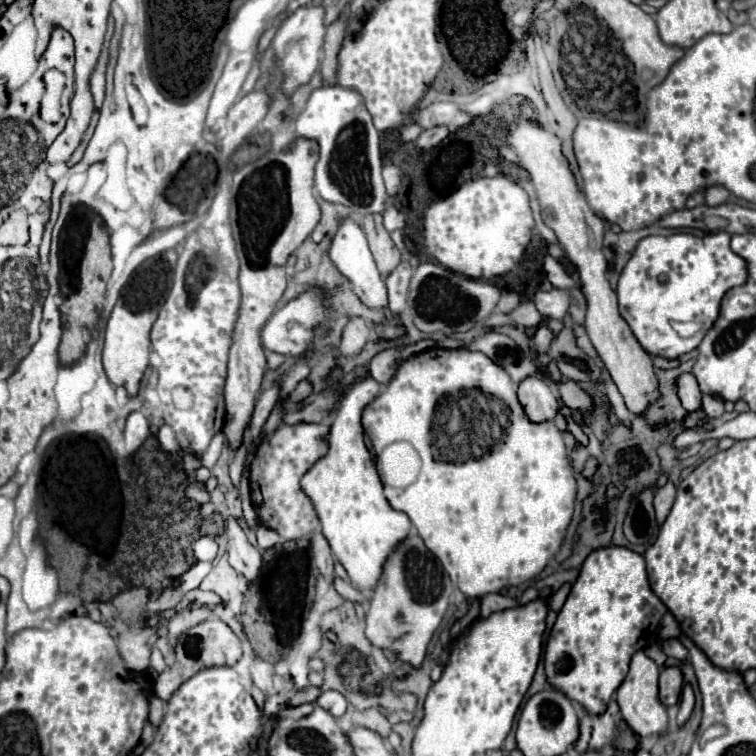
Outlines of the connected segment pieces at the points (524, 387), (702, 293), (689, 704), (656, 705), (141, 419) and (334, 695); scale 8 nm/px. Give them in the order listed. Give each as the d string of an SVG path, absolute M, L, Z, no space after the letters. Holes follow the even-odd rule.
M528 376L520 382L518 400L532 422L552 420L558 412L558 402L554 394L550 392L546 380L538 376Z
M716 232L706 236L694 236L694 234L670 234L670 236L646 236L638 242L632 258L624 266L620 280L618 280L618 306L622 318L628 322L630 330L642 344L642 348L652 356L664 356L664 358L678 358L690 350L694 350L702 342L702 334L714 324L714 320L720 314L720 302L724 294L734 288L742 286L746 282L746 260L742 256L734 256L730 252L730 234L728 232ZM670 320L686 322L686 320L698 320L704 322L704 330L698 332L694 338L680 338L672 326Z
M684 686L682 690L682 704L680 704L680 712L676 716L676 722L678 722L678 728L682 728L686 724L686 720L690 718L694 710L694 694L692 694L692 688L690 686Z
M636 652L632 656L628 674L616 692L618 692L616 702L620 706L622 718L640 738L662 736L668 730L668 712L666 712L666 706L658 700L658 666L644 652Z
M132 412L126 420L126 430L124 430L124 450L126 456L132 456L150 436L150 426L148 420L142 412Z
M322 692L322 696L316 700L318 706L328 710L334 716L342 716L346 712L346 698L340 692Z

